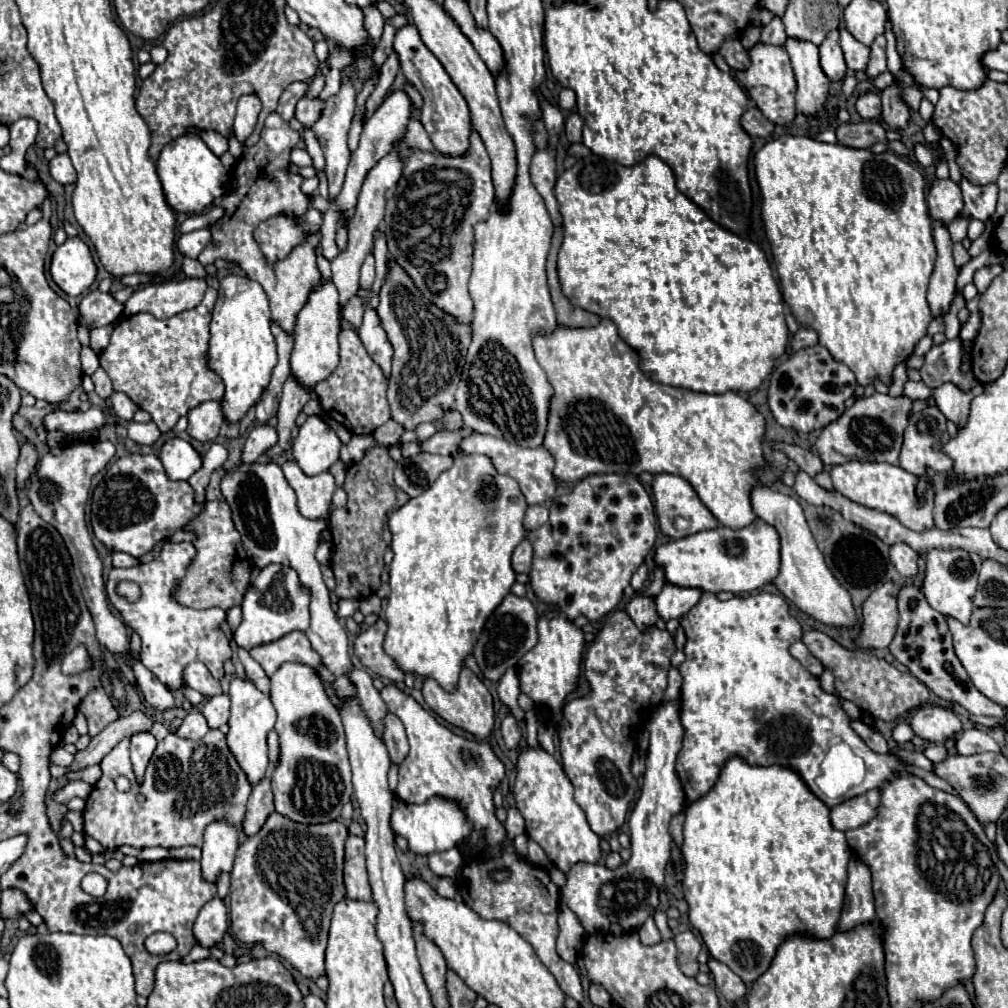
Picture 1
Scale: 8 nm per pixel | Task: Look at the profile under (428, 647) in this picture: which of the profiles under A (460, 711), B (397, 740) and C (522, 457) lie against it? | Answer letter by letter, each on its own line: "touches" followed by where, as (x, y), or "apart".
A: touches (440, 684)
B: apart
C: touches (500, 472)

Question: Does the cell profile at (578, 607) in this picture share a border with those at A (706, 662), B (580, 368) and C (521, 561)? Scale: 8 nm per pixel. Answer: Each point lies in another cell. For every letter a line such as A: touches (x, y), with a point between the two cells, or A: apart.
A: apart
B: touches (606, 473)
C: touches (532, 553)

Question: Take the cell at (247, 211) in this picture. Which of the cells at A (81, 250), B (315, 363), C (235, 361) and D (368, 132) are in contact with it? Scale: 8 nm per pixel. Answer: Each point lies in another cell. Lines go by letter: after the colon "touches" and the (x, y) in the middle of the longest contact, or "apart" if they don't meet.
A: apart
B: touches (303, 305)
C: touches (265, 294)
D: touches (318, 243)

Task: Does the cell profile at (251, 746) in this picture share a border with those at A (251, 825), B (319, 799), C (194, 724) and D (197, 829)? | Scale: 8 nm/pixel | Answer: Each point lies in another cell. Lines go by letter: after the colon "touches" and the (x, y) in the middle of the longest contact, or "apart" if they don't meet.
A: touches (261, 779)
B: touches (274, 709)
C: apart
D: touches (237, 761)

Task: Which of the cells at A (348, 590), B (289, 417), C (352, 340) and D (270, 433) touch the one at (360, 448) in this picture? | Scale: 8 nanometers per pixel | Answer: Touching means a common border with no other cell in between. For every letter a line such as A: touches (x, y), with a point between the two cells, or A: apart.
A: touches (362, 456)
B: apart
C: touches (362, 433)
D: apart

